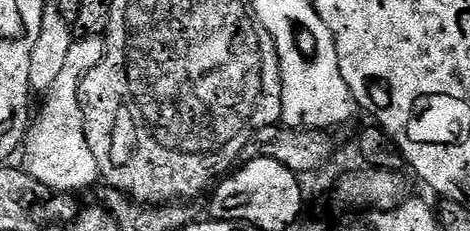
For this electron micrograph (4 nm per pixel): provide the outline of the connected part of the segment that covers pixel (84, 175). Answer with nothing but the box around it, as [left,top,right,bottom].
[22,37,103,194]

